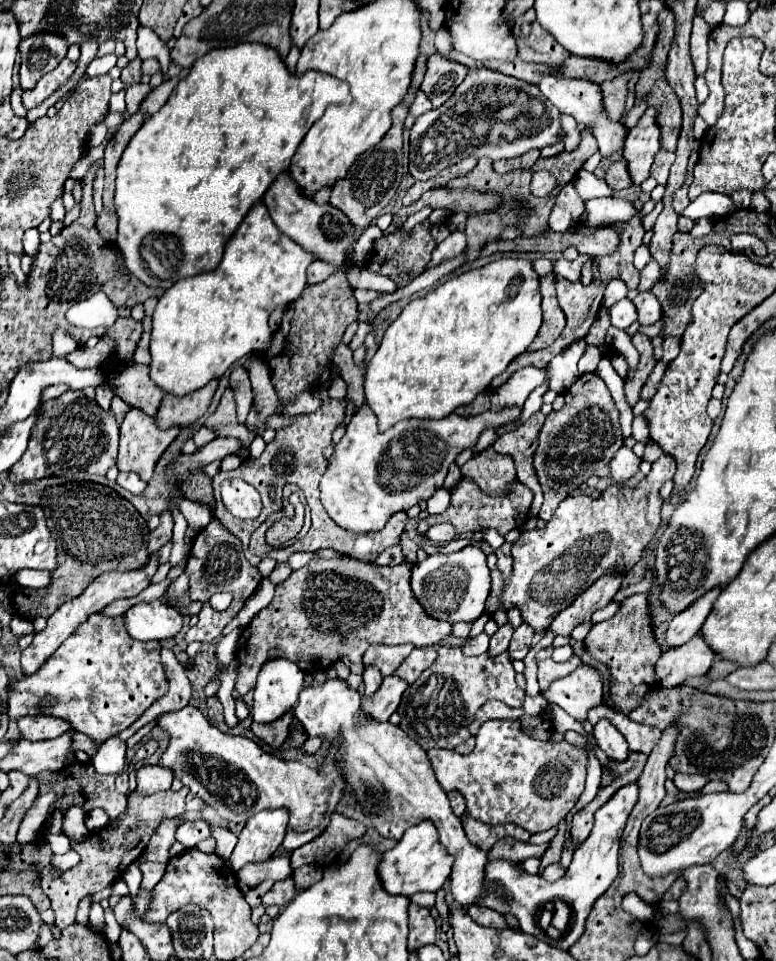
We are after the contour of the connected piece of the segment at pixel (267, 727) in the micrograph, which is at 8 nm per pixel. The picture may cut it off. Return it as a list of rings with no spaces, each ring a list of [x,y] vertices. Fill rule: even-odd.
[[[289,712],[289,714],[281,716],[277,722],[271,722],[271,724],[257,724],[257,722],[253,722],[253,724],[251,724],[251,732],[253,732],[259,740],[263,740],[265,744],[269,744],[271,748],[279,748],[279,746],[285,742],[287,734],[289,734],[291,718],[293,718],[293,716],[291,716],[291,712]]]

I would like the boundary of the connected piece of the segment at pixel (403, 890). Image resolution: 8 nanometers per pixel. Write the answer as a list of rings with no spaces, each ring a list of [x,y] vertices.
[[[421,822],[413,828],[409,828],[403,838],[395,844],[395,848],[381,854],[377,872],[381,878],[383,888],[389,894],[403,894],[411,896],[417,892],[437,892],[443,882],[449,878],[453,858],[445,854],[445,848],[439,844],[437,830],[431,826],[431,822]]]

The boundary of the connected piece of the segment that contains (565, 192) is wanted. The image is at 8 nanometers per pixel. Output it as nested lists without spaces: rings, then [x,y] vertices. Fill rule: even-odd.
[[[569,182],[561,188],[547,224],[553,232],[563,232],[565,228],[569,228],[571,224],[575,224],[581,218],[583,210],[585,210],[585,202],[577,194],[573,182]]]

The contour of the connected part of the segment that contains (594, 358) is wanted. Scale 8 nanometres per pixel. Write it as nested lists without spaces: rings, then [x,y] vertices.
[[[589,346],[589,348],[585,350],[585,354],[581,356],[581,362],[579,362],[579,374],[583,374],[583,372],[595,372],[595,368],[597,368],[597,364],[599,364],[601,358],[603,358],[603,354],[599,352],[599,348]]]

